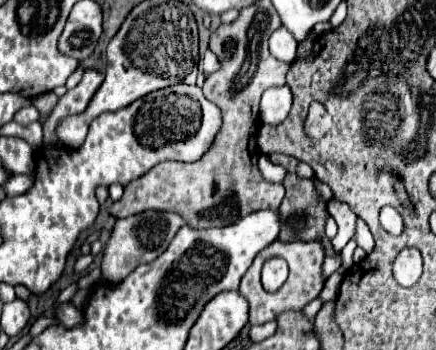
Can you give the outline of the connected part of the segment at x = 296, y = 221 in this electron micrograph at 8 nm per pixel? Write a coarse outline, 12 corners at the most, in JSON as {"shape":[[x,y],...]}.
{"shape":[[269,154],[281,164],[285,198],[281,202],[281,242],[325,238],[329,218],[313,180],[299,180],[299,160]]}

